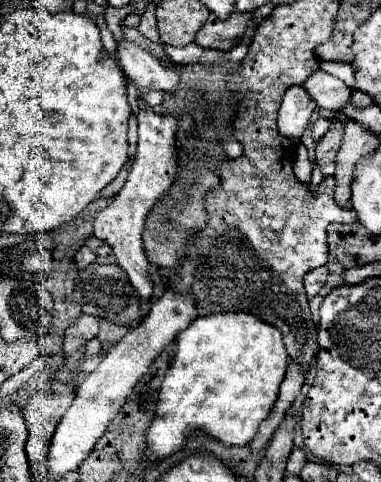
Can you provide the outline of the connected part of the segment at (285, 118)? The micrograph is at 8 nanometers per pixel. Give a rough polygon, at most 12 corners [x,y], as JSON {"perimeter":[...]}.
{"perimeter":[[303,85],[285,91],[279,131],[299,139],[309,125],[315,101]]}

